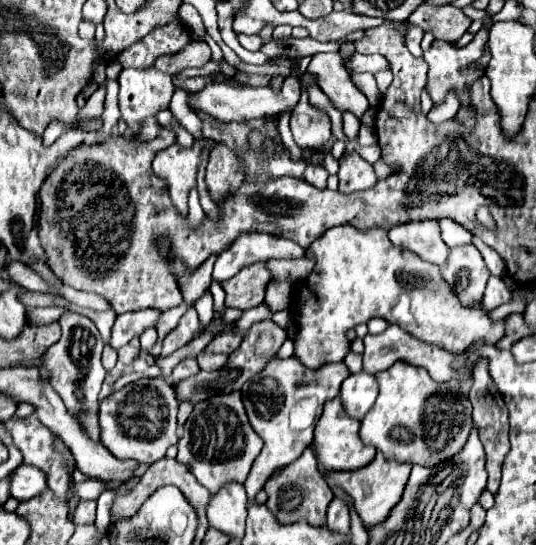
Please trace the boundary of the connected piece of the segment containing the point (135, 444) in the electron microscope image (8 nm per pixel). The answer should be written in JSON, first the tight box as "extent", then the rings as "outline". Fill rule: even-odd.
{"extent":[100,378,178,462],"outline":[[[140,378],[134,386],[124,386],[100,402],[100,438],[116,458],[134,458],[138,462],[156,462],[178,442],[178,400],[174,384],[166,378]]]}

